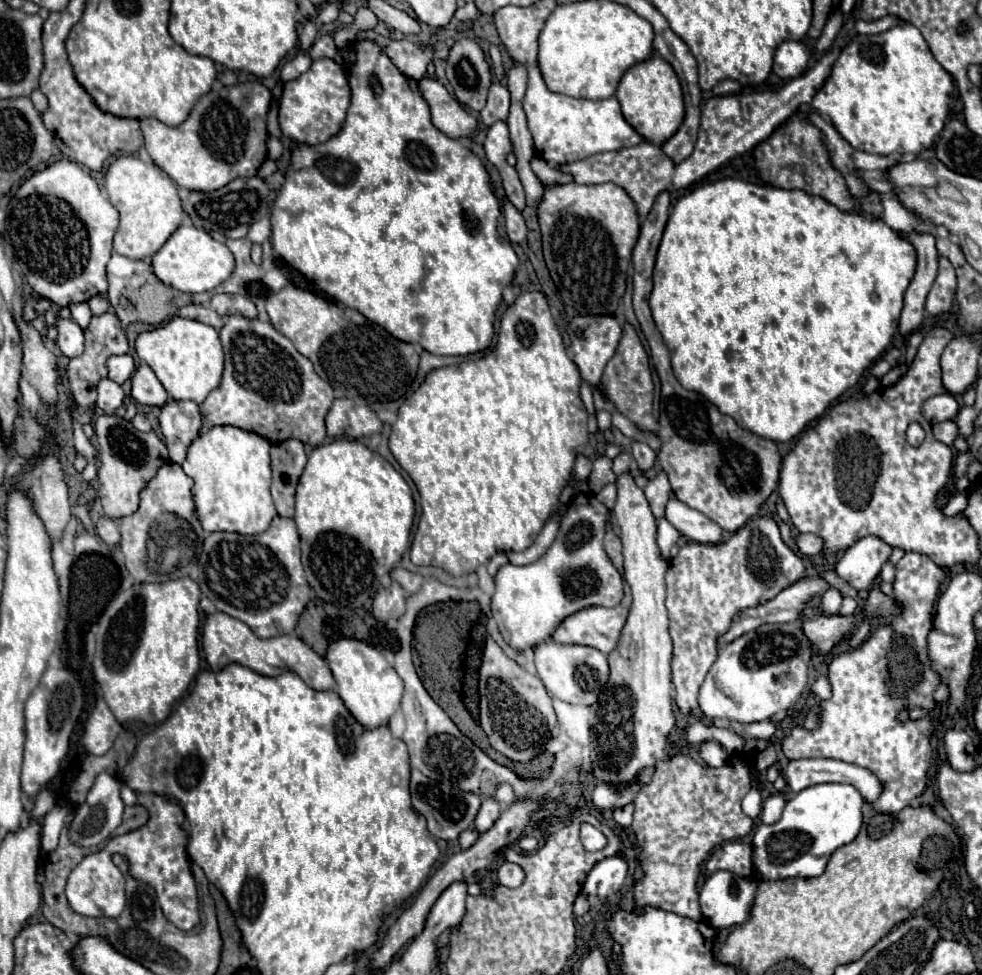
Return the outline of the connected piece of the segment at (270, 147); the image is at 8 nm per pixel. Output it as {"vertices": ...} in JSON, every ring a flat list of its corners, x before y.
{"vertices":[[269,135,269,139,267,139,267,155,269,155,273,161,277,161,277,159,281,157,281,153,283,153,283,143,281,143,277,137]]}

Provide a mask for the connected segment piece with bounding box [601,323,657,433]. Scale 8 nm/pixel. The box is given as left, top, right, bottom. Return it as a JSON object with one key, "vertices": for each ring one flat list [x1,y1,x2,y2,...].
{"vertices":[[631,323,623,325,623,337,619,341,615,355,605,367,605,373,601,379,601,391,615,405,615,409,621,415,625,415,631,423,635,423,641,431,657,433,657,421,653,417,653,379,649,369,649,357]]}

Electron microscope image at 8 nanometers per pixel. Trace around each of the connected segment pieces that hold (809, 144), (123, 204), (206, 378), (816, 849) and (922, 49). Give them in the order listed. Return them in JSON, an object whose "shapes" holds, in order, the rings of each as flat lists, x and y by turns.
{"shapes":[[[793,117,785,127,779,127,767,141,757,145,753,157,763,181,781,189,801,189,809,195,819,195,843,211,855,209,855,203,849,197,841,173,835,171,829,161,829,155,821,141,821,133,807,119]],[[121,155,109,165,105,189,111,205,119,211,119,227,113,239,113,249,119,255,151,259,185,217,175,183,155,163,145,163,137,155]],[[171,317,161,327,139,333,135,339,135,351,139,359,147,361,165,391,177,401,191,399,195,403,203,403,209,391,215,389,221,381,223,347,219,333,201,321]],[[821,783,799,791,787,801,777,823,759,823,753,831,753,865,761,881,779,881,789,877,817,877,833,851,853,841,861,829,863,797,853,785]],[[903,23,903,25,893,25,891,29,879,33,879,35,855,35,849,39,849,43,841,49,839,57,835,59,833,67,831,67,831,75,829,79,825,81,825,85,819,89,819,93,813,97,813,107,819,111,819,113,825,113,831,117,831,123,835,125,835,129,841,133,841,137,845,141,849,141,849,145,853,149,861,149,861,151,867,151,867,153,875,153,875,155,891,155,891,153,899,153,899,155,905,155,905,153,919,153,923,147,931,147,933,145,933,137,941,133,943,125,945,125,945,119,949,115,949,109,951,109,951,91,953,91,953,77,935,61,935,57,931,55,923,35,919,33,919,29,915,29,911,23]]]}

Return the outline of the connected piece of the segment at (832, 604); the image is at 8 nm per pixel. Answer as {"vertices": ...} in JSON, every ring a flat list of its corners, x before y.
{"vertices":[[829,587,825,593,823,593,823,597,821,597,821,605,823,605,823,611,827,613,827,615,833,615,833,613,839,613,839,607,841,607,841,599,843,599,843,595,841,595,841,591,837,589,837,587]]}

